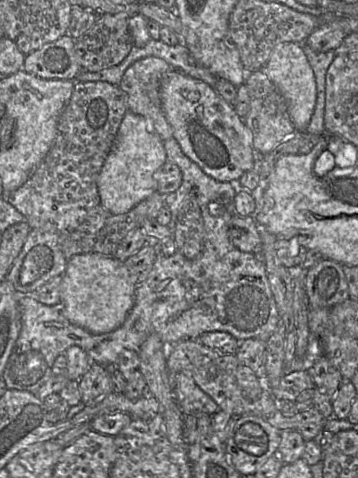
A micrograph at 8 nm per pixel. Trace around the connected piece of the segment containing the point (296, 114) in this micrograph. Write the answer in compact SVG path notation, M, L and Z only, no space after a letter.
M295 42L278 44L272 50L267 64L260 70L269 77L285 99L288 113L296 130L307 132L316 105L317 86L314 72L302 46Z

